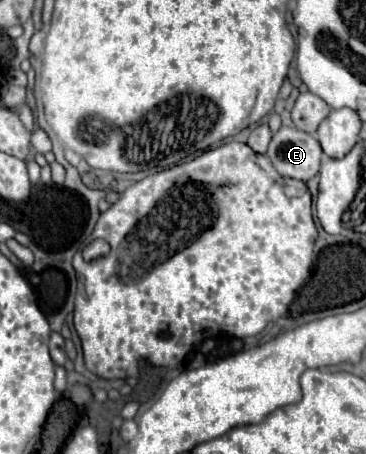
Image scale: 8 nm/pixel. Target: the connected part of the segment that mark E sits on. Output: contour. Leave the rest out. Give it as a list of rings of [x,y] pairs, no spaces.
[[[281,127],[273,135],[267,151],[271,165],[283,177],[299,181],[309,181],[317,175],[321,155],[319,141],[297,127]]]

